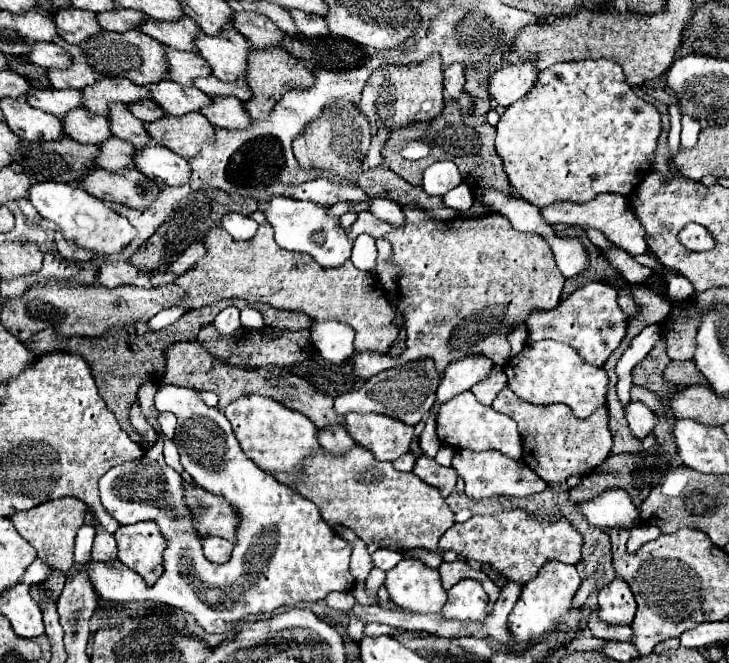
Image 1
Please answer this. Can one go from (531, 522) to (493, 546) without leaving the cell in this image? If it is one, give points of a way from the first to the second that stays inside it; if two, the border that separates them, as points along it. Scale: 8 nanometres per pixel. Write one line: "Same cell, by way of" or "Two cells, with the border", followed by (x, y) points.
Same cell, by way of (537, 532), (520, 538), (492, 543)

